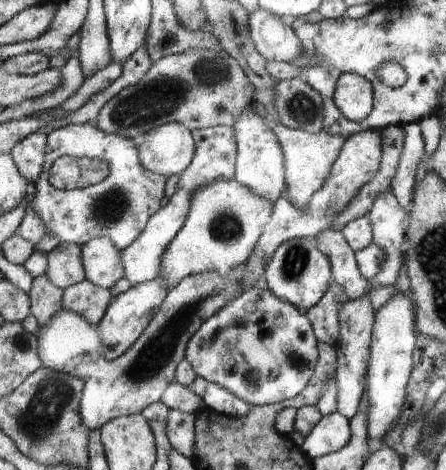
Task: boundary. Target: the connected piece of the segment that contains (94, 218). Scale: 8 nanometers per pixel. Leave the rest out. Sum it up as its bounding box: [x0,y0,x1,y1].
[32,124,167,251]

